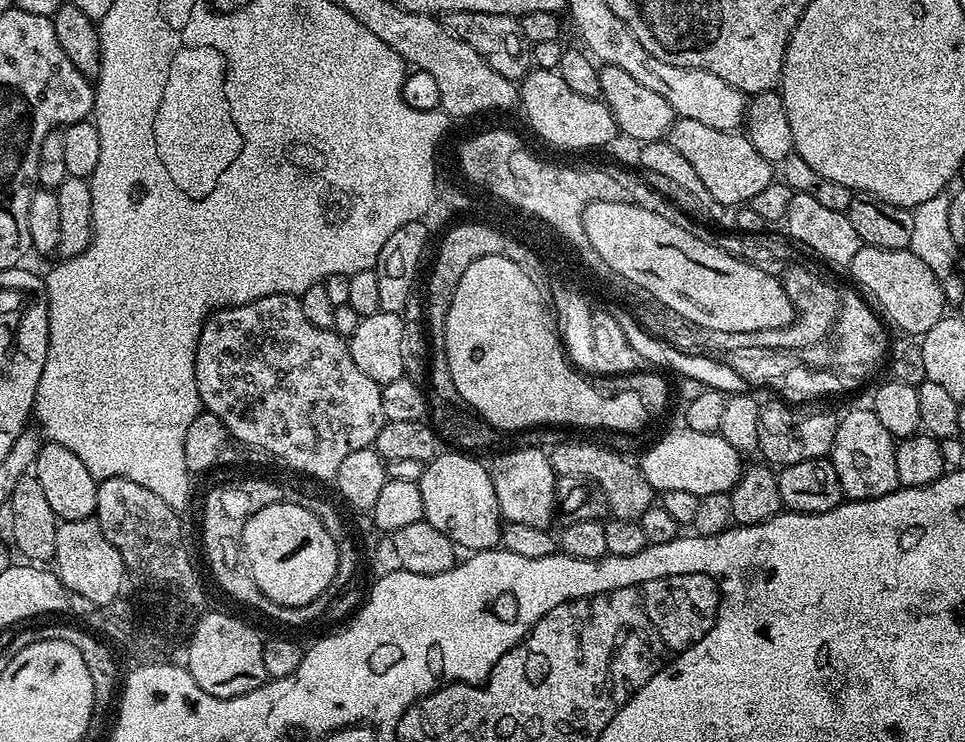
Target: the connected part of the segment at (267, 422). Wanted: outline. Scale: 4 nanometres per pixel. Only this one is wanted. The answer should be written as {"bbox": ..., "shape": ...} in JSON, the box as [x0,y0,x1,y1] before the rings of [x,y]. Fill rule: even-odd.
{"bbox":[196,295,386,481],"shape":[[[295,295],[263,296],[249,304],[240,304],[237,308],[225,308],[217,310],[208,318],[207,324],[200,331],[200,341],[196,347],[196,385],[200,395],[201,405],[214,414],[224,424],[225,430],[233,441],[249,448],[261,448],[272,456],[277,456],[284,464],[289,464],[296,472],[305,472],[316,480],[331,481],[336,475],[338,466],[354,450],[373,447],[378,438],[378,430],[386,423],[382,410],[382,388],[374,382],[374,378],[366,378],[358,366],[354,366],[354,358],[348,349],[347,339],[339,336],[330,328],[319,328],[314,322],[306,319],[299,299]]]}

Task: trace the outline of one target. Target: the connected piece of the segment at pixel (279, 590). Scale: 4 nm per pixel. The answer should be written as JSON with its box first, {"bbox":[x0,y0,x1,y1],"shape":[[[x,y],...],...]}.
{"bbox":[242,502,340,608],"shape":[[[297,502],[288,503],[266,506],[247,520],[242,552],[262,594],[288,608],[297,608],[318,599],[330,586],[340,565],[340,555],[320,519]]]}

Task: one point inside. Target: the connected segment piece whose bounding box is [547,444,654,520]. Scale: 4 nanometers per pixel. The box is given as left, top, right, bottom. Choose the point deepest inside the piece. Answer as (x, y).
(628, 495)

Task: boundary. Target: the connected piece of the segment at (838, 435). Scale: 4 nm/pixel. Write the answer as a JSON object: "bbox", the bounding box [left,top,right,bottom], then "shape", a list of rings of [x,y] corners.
{"bbox":[830,407,900,500],"shape":[[[871,407],[852,408],[844,417],[842,415],[839,417],[830,459],[834,470],[838,470],[838,482],[842,482],[842,490],[848,500],[882,498],[900,487],[898,482],[898,466],[894,463],[896,446],[897,441],[886,430],[886,426],[882,426],[882,422],[878,422],[876,413],[872,411]]]}

